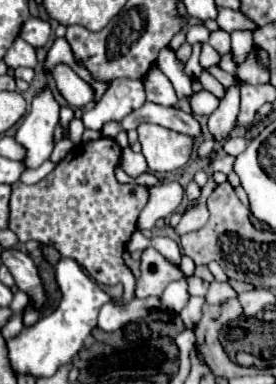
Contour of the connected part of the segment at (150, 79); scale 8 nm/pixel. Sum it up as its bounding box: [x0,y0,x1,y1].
[143,67,177,107]

